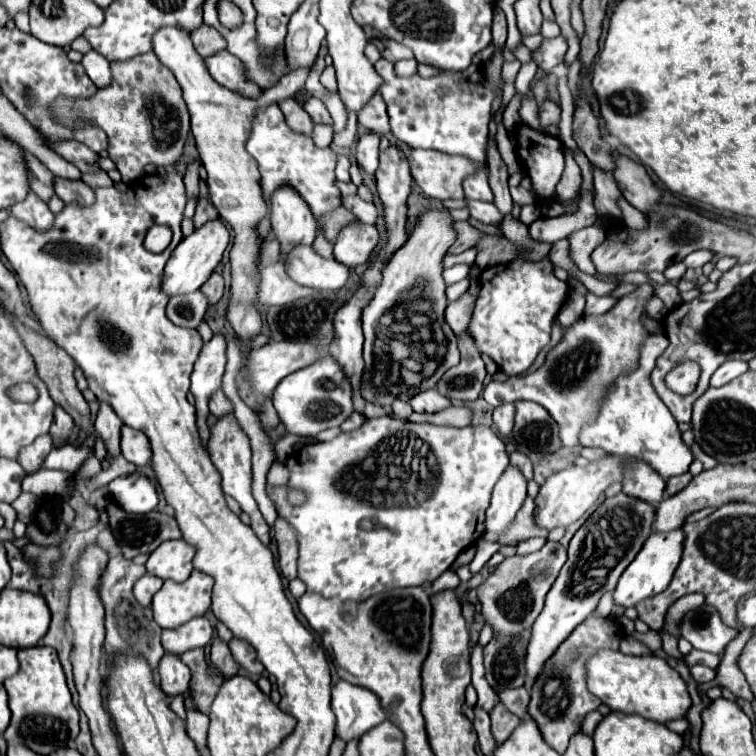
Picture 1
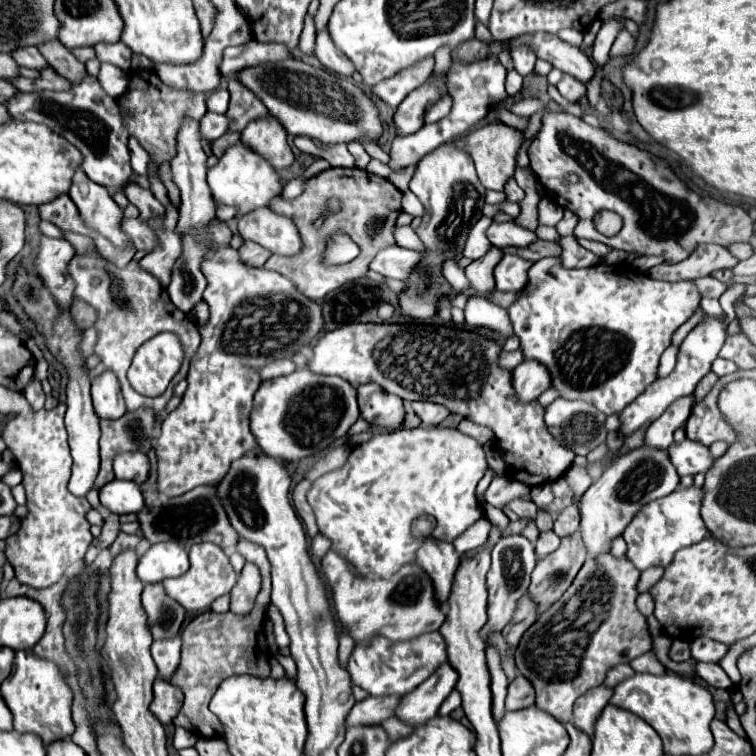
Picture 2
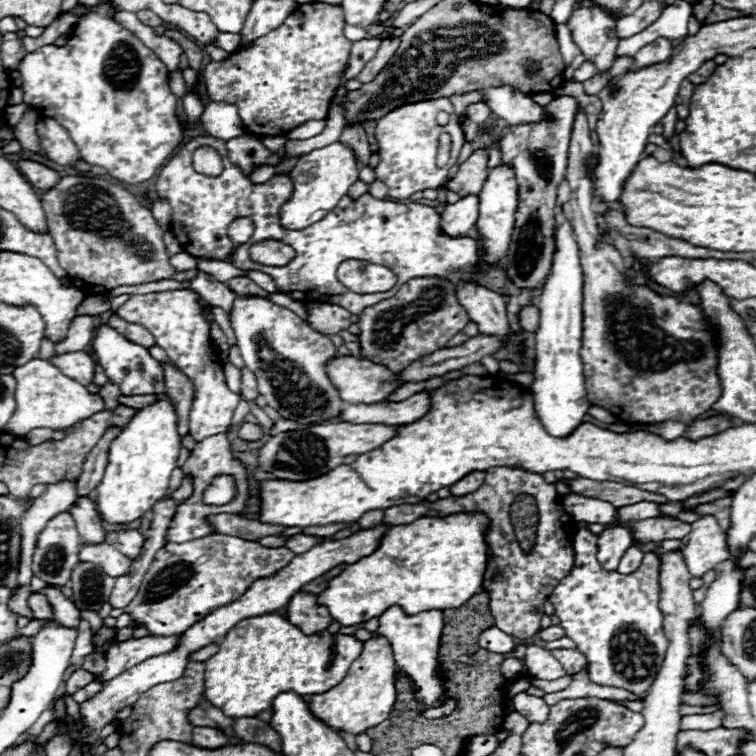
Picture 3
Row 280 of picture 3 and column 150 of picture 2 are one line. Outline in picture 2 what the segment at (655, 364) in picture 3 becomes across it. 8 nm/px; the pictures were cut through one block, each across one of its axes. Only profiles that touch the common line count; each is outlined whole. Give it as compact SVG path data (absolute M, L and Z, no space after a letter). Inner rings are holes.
M160 582L144 586L142 606L148 614L148 628L154 640L176 638L180 634L186 612L164 592L164 586Z

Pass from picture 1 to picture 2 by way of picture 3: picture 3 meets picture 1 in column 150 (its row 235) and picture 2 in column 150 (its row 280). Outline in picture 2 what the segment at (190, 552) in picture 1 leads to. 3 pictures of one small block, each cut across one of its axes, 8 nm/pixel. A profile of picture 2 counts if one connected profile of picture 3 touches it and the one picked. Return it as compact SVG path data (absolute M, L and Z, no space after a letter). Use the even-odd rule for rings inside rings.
M176 542L152 544L138 562L138 578L148 582L162 582L166 578L182 576L188 570L188 552Z

